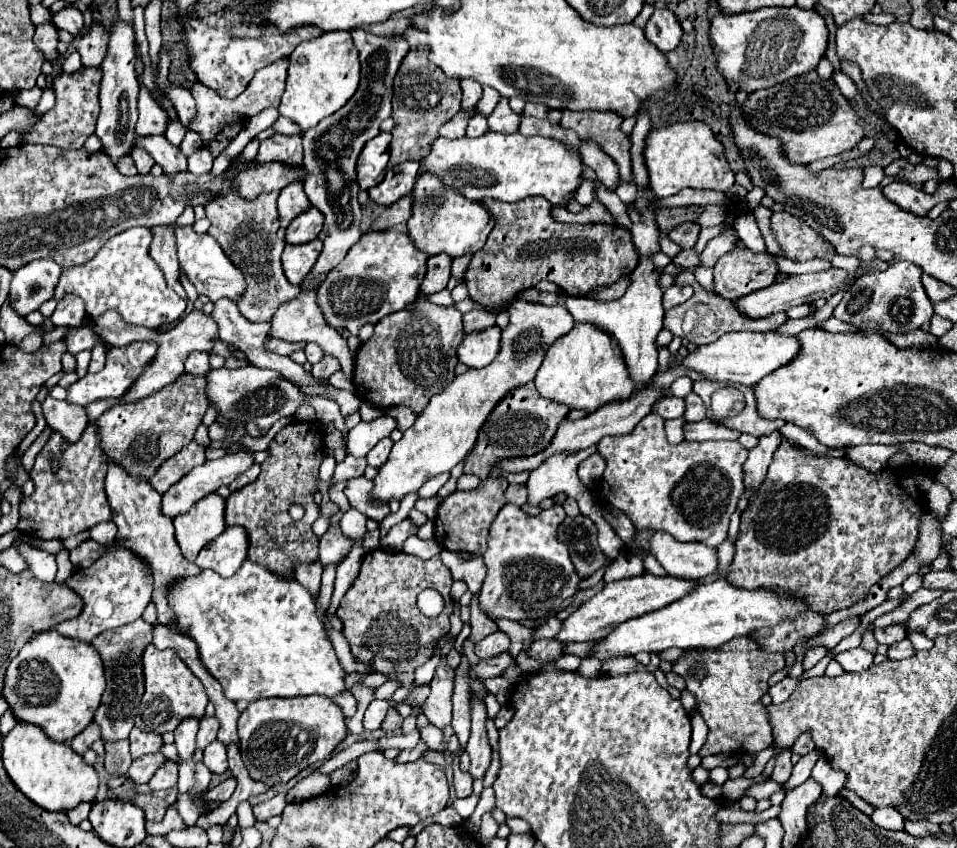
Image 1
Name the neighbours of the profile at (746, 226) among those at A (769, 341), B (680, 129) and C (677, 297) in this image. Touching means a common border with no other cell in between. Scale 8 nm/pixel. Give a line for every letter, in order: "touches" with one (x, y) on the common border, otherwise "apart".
A: apart
B: apart
C: apart

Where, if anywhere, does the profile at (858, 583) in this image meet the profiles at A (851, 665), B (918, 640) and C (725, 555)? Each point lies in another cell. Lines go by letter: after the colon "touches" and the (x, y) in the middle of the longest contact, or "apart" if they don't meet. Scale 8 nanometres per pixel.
A: apart
B: apart
C: touches (731, 561)

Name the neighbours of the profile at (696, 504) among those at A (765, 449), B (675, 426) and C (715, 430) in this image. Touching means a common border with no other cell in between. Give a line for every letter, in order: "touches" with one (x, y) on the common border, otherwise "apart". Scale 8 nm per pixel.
A: touches (742, 480)
B: touches (667, 437)
C: touches (711, 439)

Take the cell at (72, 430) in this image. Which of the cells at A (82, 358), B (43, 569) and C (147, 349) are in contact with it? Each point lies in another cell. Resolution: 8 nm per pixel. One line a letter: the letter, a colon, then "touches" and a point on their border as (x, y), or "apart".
A: apart
B: apart
C: touches (75, 403)

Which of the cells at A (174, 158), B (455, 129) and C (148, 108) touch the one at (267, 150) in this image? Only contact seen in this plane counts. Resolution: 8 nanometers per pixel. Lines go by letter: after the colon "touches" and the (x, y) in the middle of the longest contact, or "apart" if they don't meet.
A: apart
B: apart
C: apart

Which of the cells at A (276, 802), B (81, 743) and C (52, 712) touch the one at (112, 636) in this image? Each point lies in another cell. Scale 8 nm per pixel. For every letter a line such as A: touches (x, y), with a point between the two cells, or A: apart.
A: apart
B: touches (99, 727)
C: touches (104, 677)

